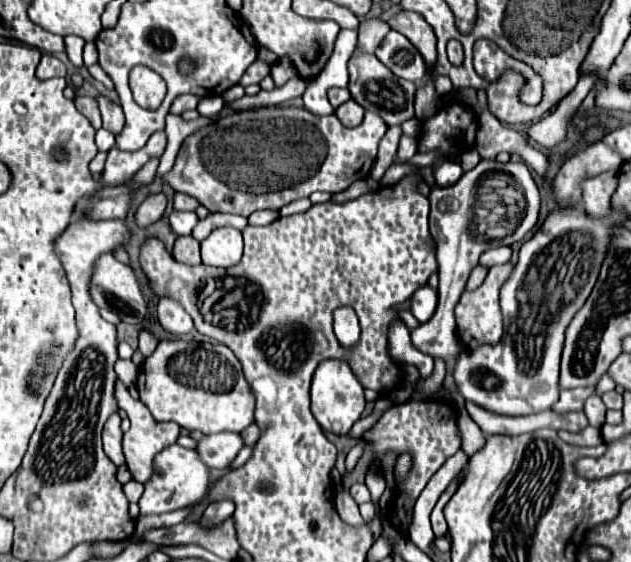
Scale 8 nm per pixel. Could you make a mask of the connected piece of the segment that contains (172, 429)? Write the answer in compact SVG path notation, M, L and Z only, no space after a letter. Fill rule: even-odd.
M116 380L116 402L118 402L118 408L124 408L128 418L130 418L130 430L124 432L124 438L122 438L122 450L124 450L124 456L126 456L126 466L130 468L132 472L132 478L136 482L146 482L152 474L152 460L154 456L168 448L170 444L174 444L178 440L178 434L180 434L180 426L176 422L156 422L150 414L150 410L140 402L140 400L134 400L128 392L128 388Z

